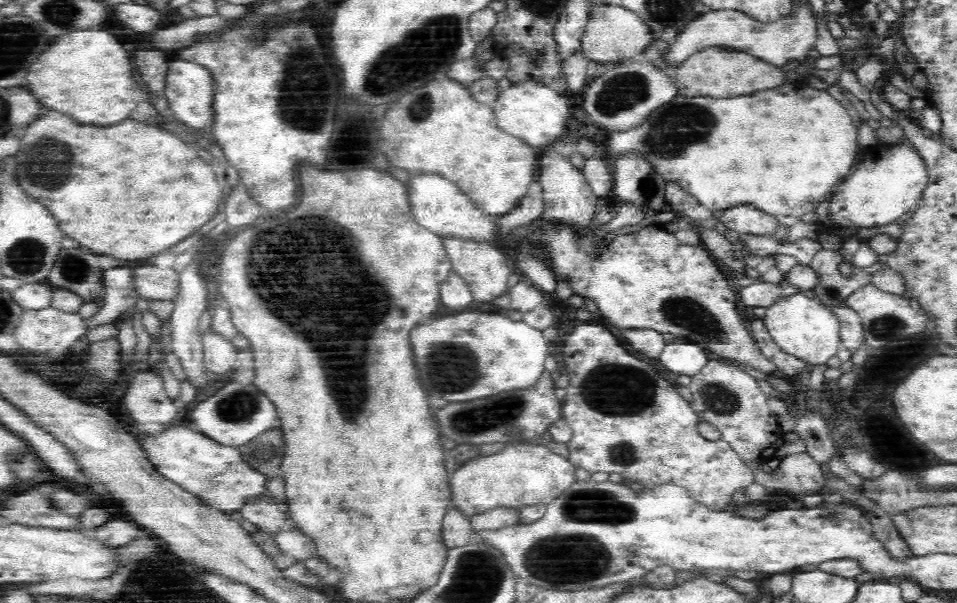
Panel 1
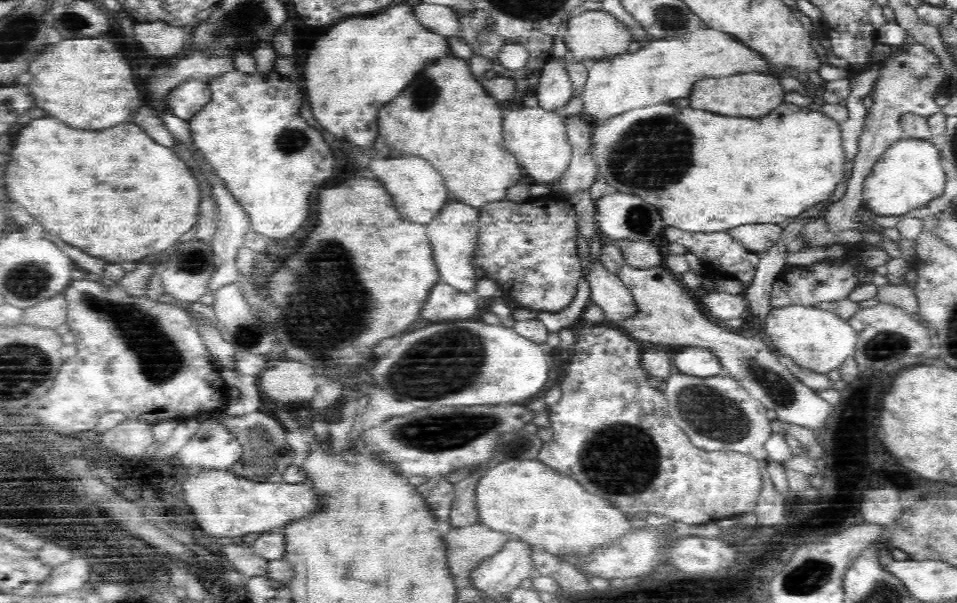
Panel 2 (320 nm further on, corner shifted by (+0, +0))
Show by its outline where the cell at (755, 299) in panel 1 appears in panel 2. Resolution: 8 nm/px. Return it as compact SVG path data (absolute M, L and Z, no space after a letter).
M714 292L701 297L703 306L719 321L743 318L747 315L747 301L743 294Z

